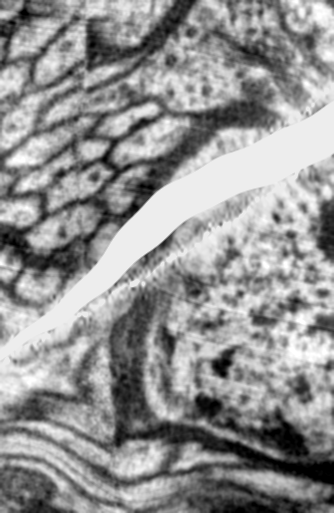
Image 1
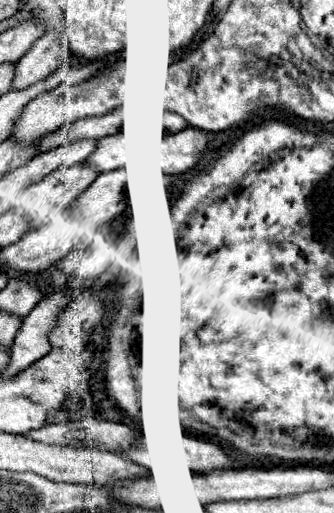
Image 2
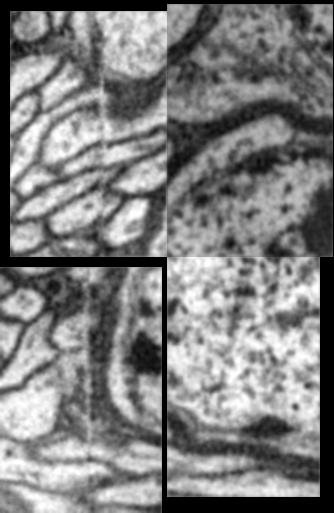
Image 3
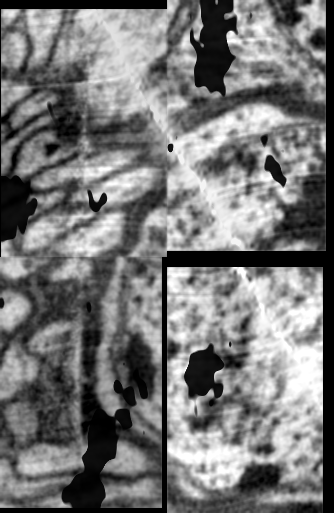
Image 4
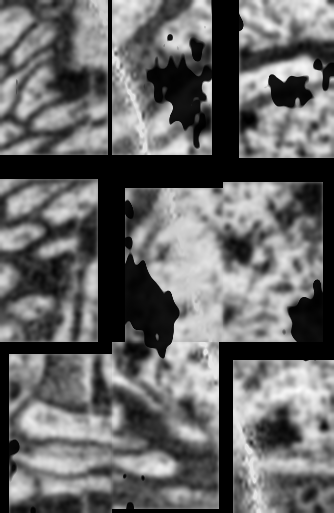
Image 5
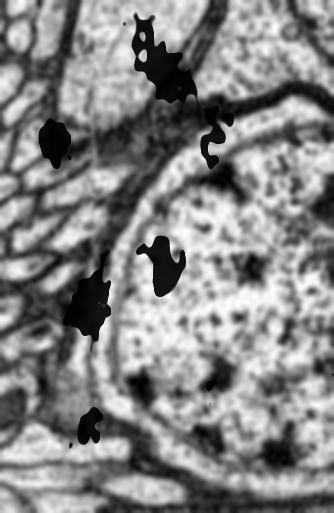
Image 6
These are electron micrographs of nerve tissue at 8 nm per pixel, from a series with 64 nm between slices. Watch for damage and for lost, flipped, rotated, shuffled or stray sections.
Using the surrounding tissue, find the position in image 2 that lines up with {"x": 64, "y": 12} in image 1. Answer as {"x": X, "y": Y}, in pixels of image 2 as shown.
{"x": 51, "y": 8}

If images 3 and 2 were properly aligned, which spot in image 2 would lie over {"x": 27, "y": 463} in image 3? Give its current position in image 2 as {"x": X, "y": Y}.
{"x": 33, "y": 455}

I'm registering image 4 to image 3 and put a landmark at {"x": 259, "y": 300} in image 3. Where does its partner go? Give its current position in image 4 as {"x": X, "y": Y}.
{"x": 260, "y": 344}

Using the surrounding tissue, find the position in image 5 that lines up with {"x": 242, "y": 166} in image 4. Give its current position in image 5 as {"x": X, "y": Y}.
{"x": 274, "y": 123}

